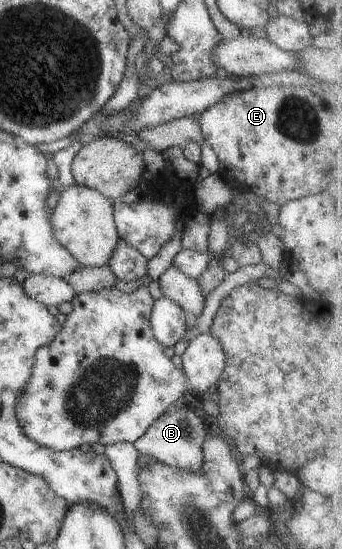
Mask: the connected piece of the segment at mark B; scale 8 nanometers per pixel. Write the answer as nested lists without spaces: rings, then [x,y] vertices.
[[[182,405],[170,407],[164,413],[161,413],[148,425],[148,429],[145,429],[144,433],[133,441],[133,444],[139,454],[158,459],[158,461],[169,466],[194,471],[200,467],[203,460],[201,444],[205,434],[202,419],[193,409]]]

